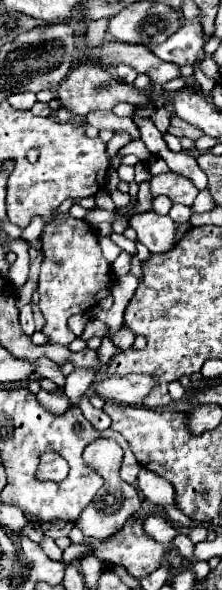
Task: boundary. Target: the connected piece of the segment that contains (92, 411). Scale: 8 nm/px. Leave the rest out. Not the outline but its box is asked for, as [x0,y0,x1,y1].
[79,395,111,431]

